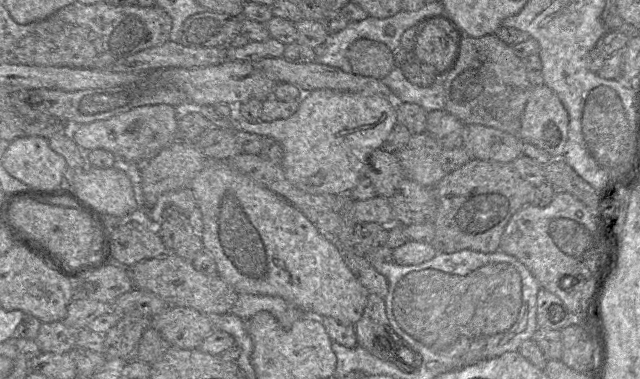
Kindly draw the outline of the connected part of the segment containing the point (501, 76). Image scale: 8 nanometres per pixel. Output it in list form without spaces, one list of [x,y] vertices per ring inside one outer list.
[[[495,34],[478,38],[466,36],[456,68],[446,76],[445,109],[464,125],[477,124],[518,134],[521,116],[531,95],[532,85],[522,59]]]

